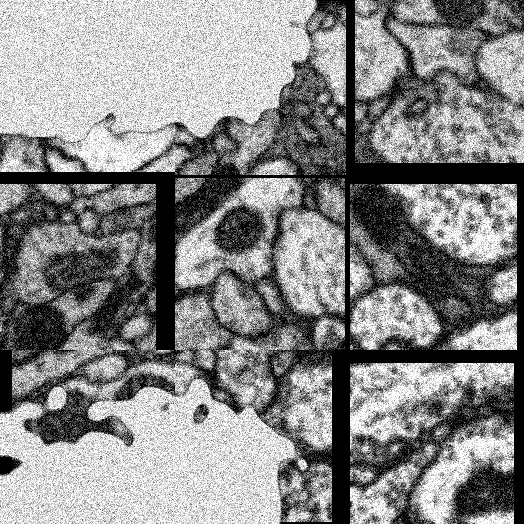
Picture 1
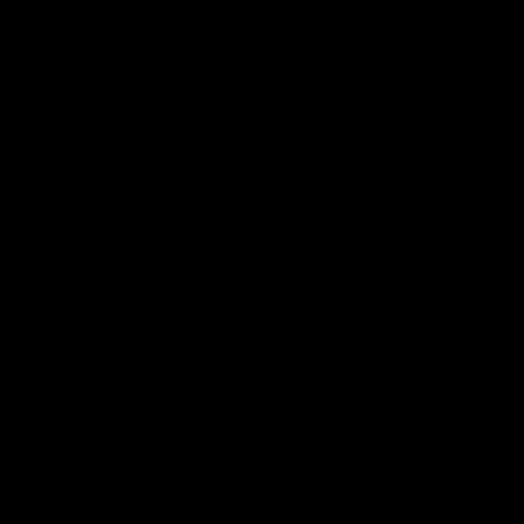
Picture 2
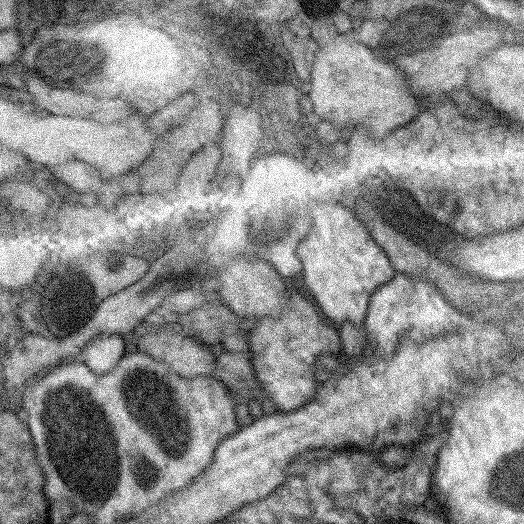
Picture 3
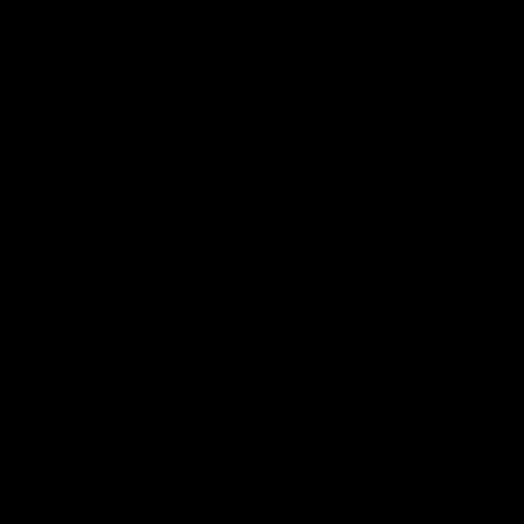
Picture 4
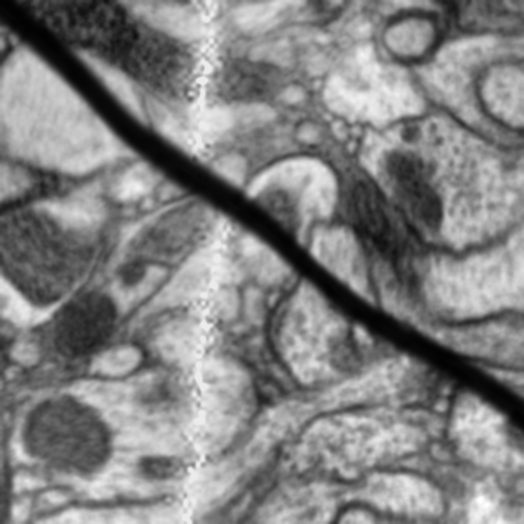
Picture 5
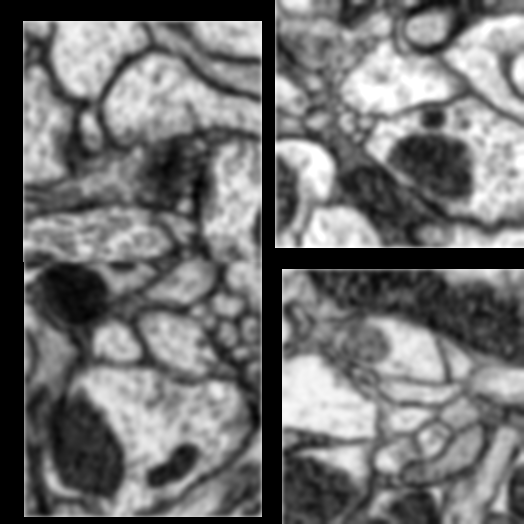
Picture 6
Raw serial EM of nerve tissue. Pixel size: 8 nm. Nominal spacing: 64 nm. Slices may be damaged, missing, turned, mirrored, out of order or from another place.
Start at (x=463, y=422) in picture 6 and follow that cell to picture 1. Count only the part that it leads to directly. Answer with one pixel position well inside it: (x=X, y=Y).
(x=141, y=188)

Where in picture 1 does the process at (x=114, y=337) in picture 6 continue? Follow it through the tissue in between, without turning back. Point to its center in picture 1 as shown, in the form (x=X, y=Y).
(x=104, y=369)

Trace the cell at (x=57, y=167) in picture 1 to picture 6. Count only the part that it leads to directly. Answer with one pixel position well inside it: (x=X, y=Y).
(x=390, y=461)

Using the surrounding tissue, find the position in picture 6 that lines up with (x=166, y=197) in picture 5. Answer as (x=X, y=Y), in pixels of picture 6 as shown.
(x=408, y=480)

